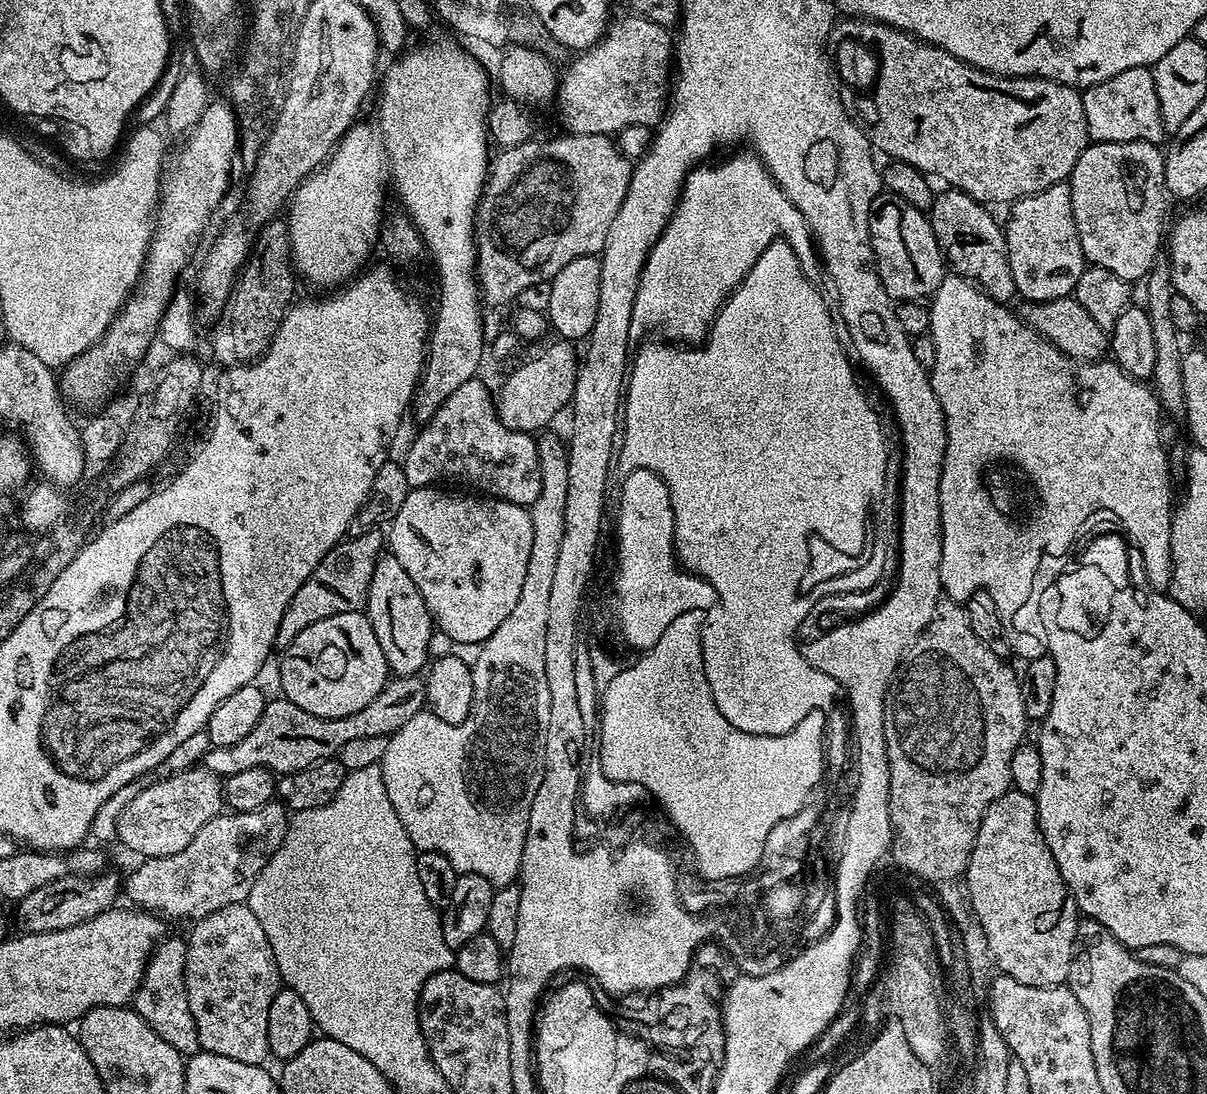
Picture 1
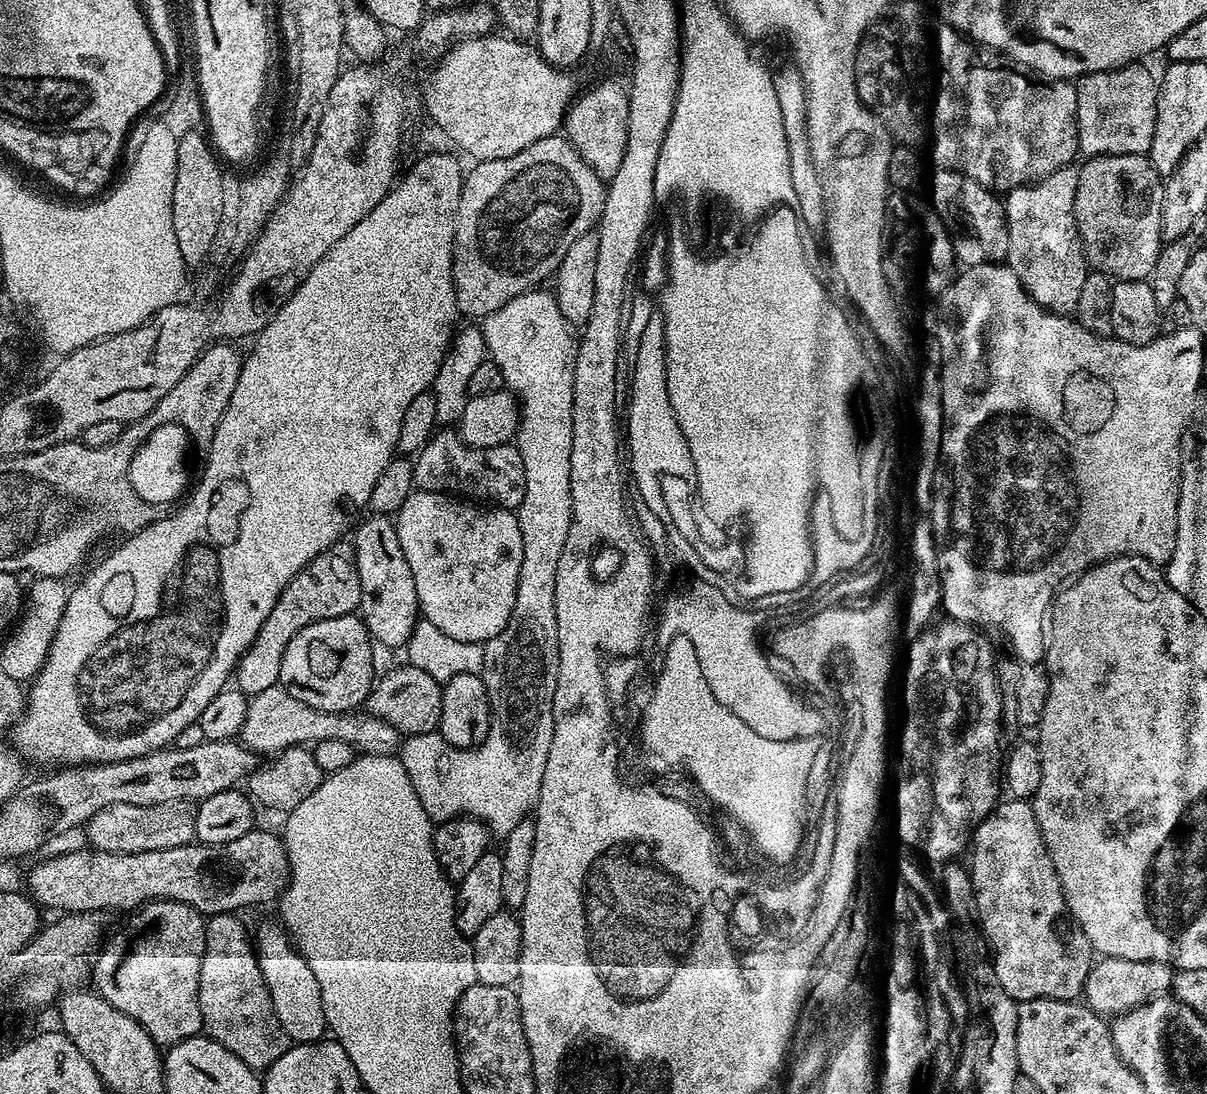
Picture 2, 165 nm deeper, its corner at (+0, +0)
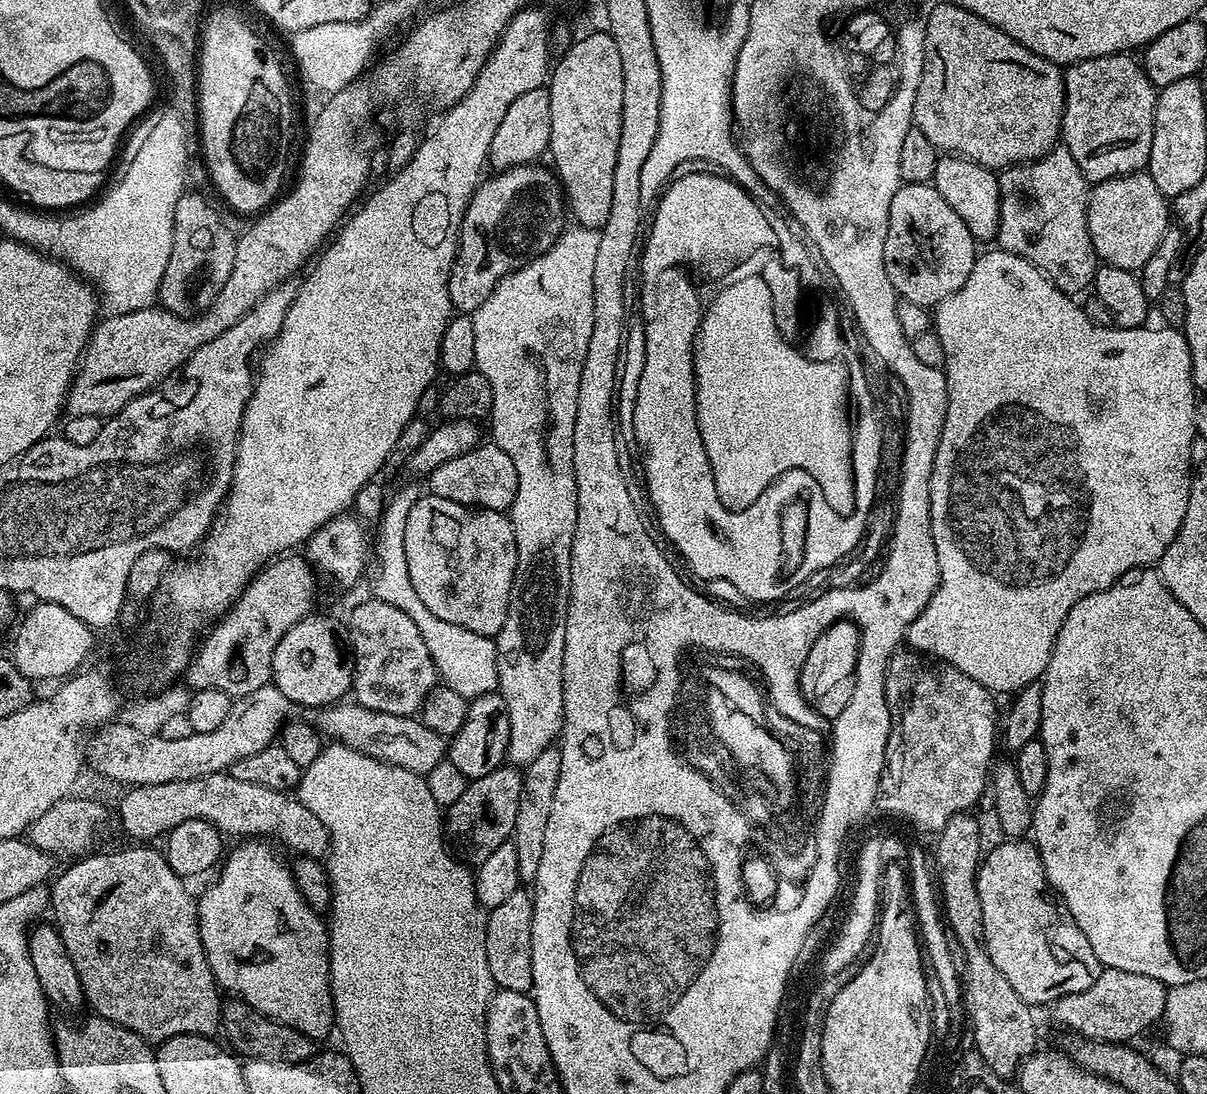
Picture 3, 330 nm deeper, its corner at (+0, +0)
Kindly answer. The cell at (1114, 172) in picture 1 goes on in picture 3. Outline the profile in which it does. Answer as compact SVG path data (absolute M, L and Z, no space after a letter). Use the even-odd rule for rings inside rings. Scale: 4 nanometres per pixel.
M1147 171L1115 176L1091 185L1088 193L1090 242L1104 264L1136 272L1158 250L1158 242L1162 242L1162 234L1166 234L1169 226L1169 201L1154 186Z

